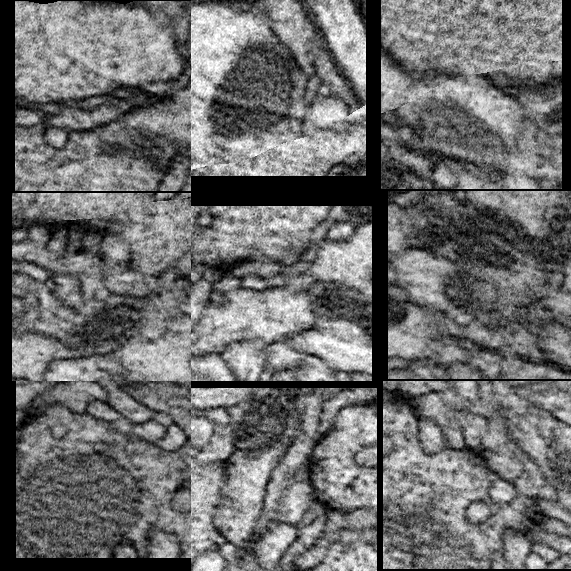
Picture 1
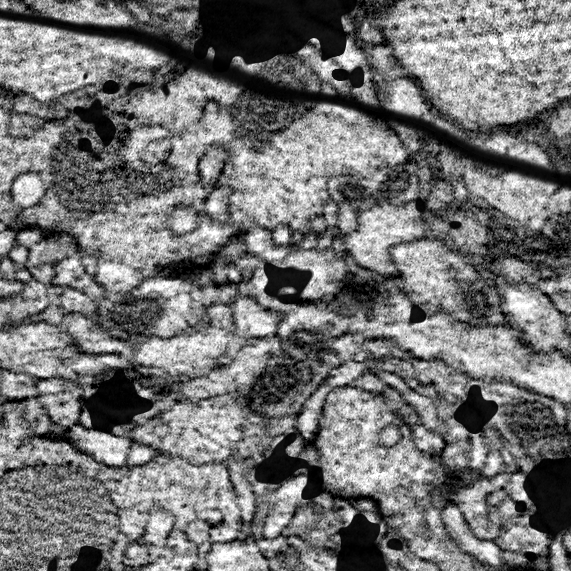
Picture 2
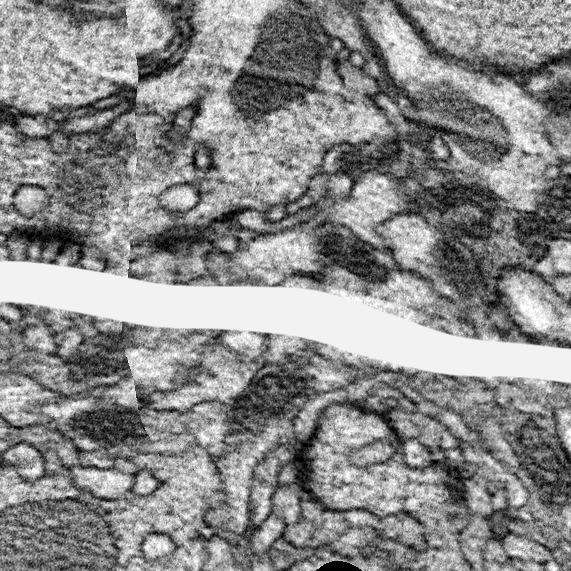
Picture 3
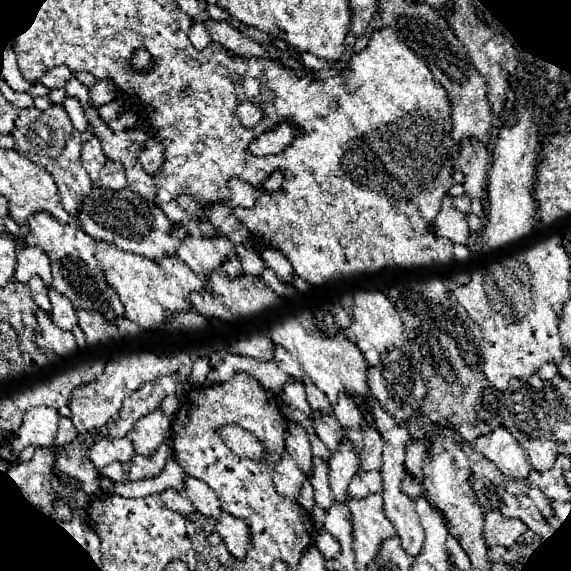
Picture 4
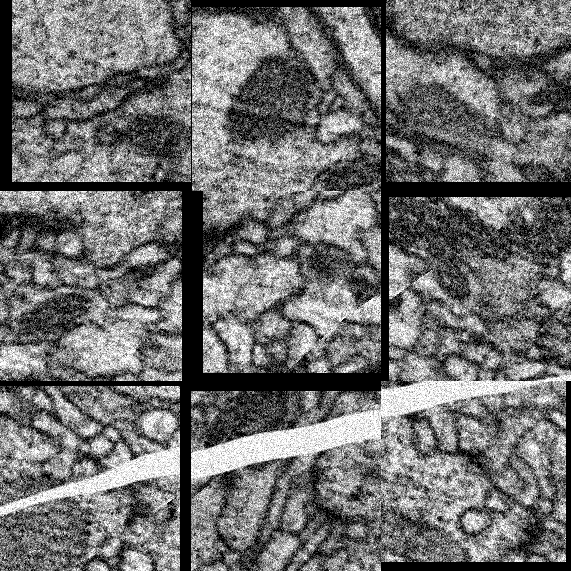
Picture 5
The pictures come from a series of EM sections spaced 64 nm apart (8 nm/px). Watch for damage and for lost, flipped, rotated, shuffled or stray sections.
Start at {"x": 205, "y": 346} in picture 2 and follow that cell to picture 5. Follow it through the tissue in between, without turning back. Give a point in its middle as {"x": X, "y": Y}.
{"x": 98, "y": 350}

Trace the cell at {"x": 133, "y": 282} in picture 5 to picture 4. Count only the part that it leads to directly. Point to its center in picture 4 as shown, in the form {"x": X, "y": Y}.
{"x": 199, "y": 255}

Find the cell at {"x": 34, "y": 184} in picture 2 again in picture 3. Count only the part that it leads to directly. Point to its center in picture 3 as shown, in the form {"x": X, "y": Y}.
{"x": 29, "y": 199}

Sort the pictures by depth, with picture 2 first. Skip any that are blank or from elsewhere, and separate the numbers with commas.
2, 3, 4, 1, 5

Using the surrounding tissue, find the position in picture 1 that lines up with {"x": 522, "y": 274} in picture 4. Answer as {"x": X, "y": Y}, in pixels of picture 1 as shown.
{"x": 488, "y": 140}

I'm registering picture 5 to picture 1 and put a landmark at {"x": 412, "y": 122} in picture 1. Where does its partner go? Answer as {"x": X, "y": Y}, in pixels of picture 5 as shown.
{"x": 397, "y": 108}

